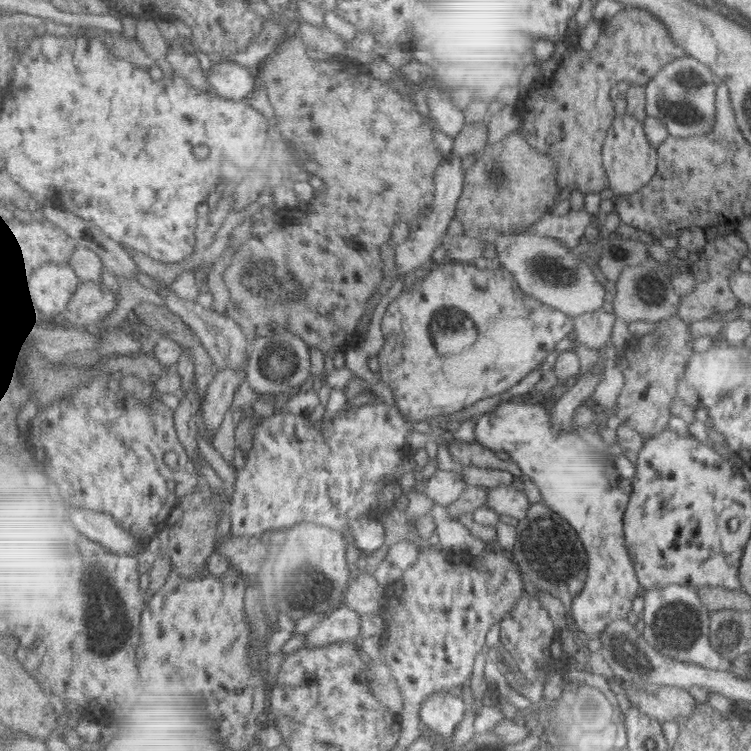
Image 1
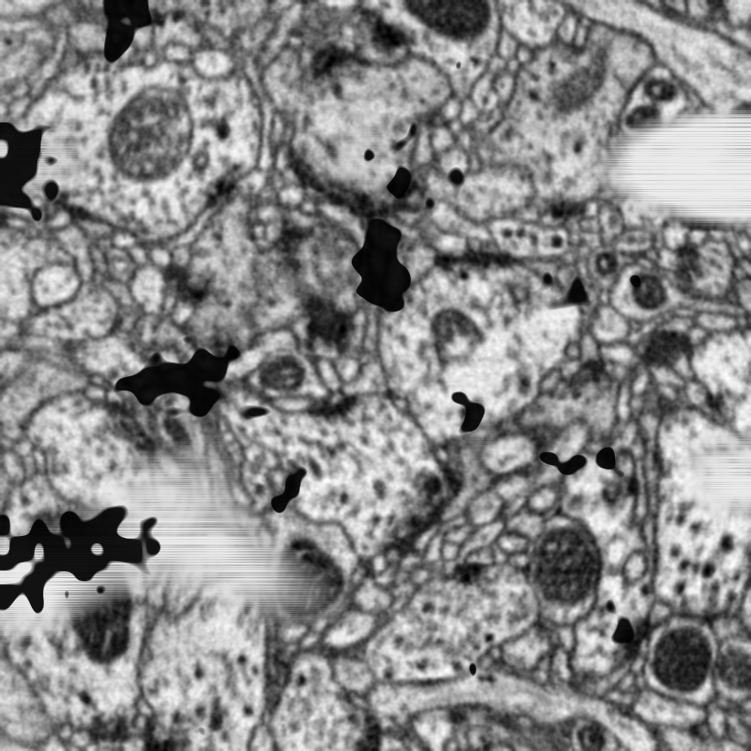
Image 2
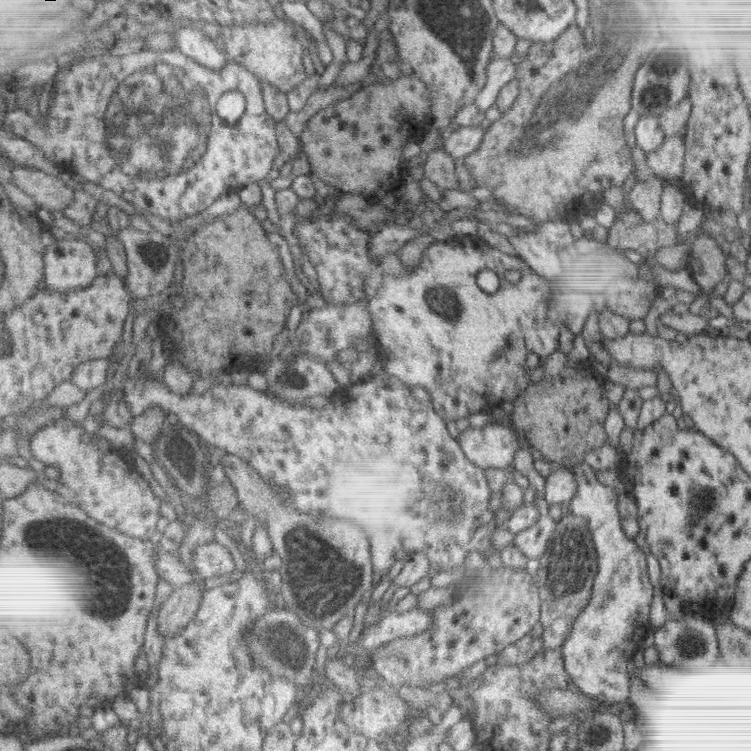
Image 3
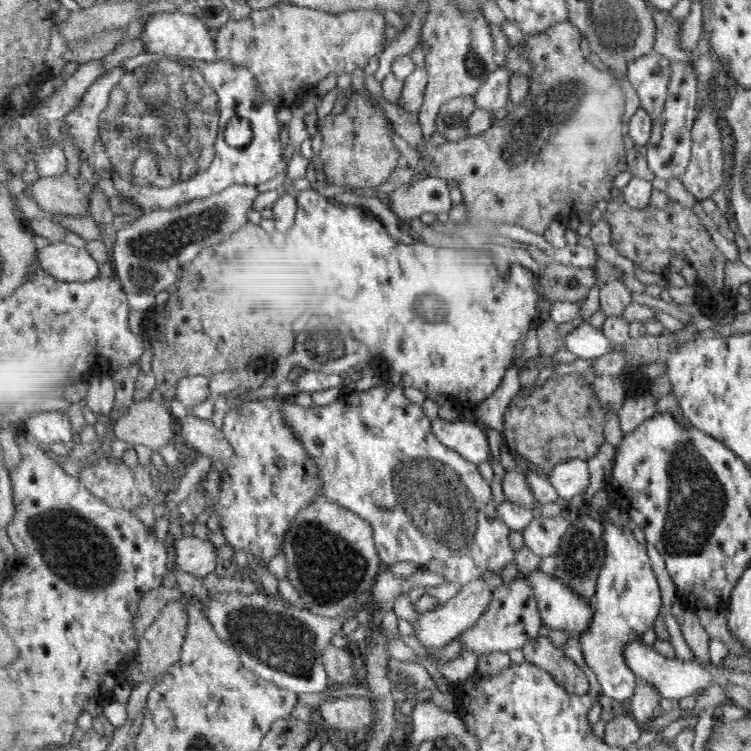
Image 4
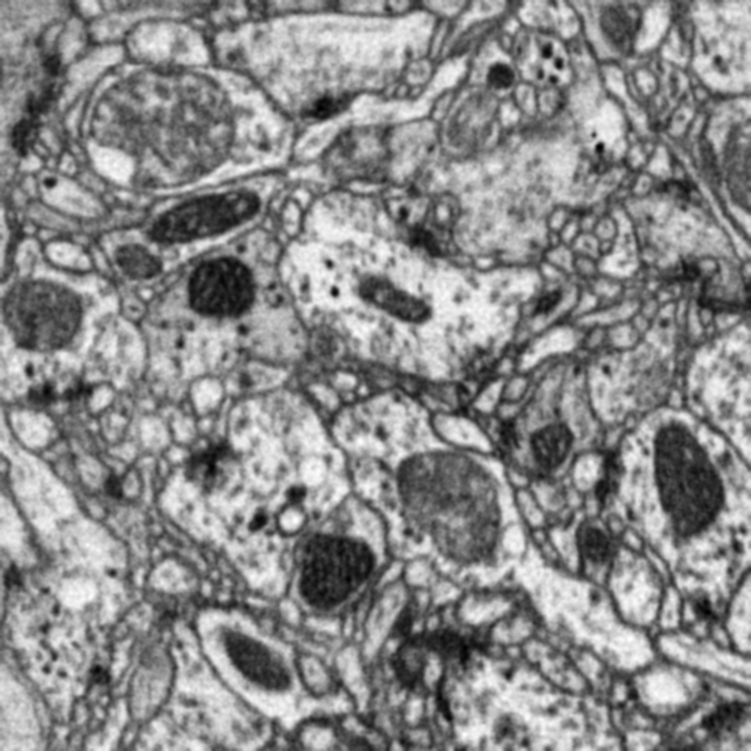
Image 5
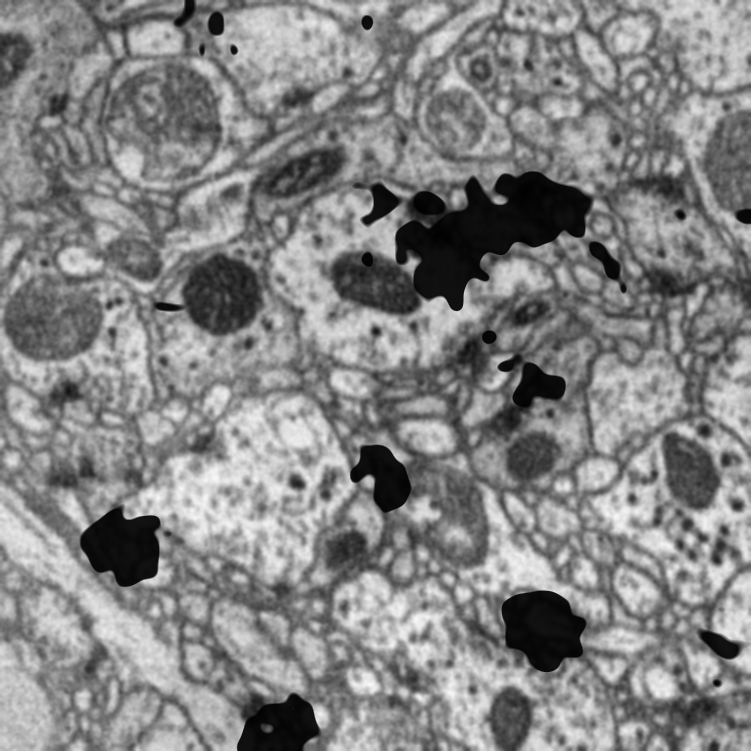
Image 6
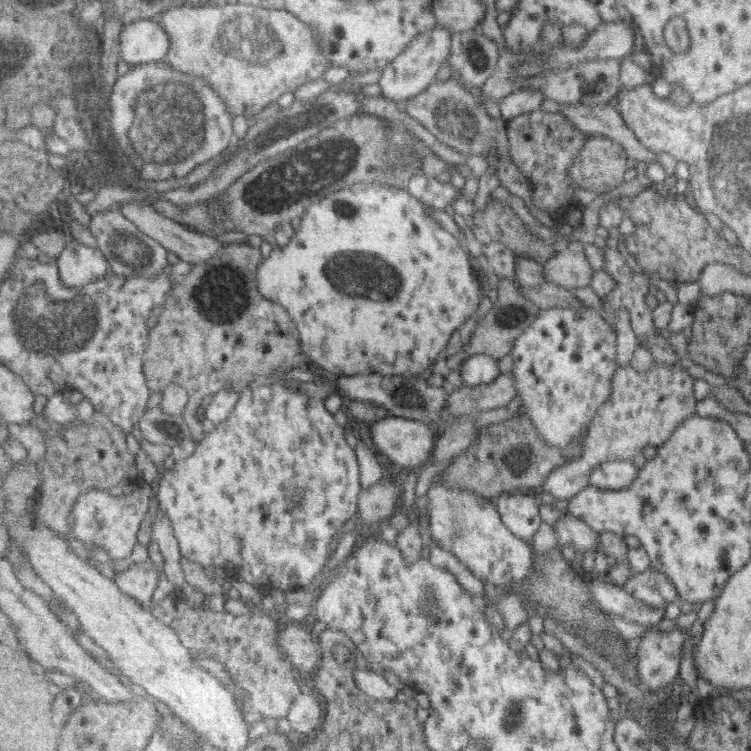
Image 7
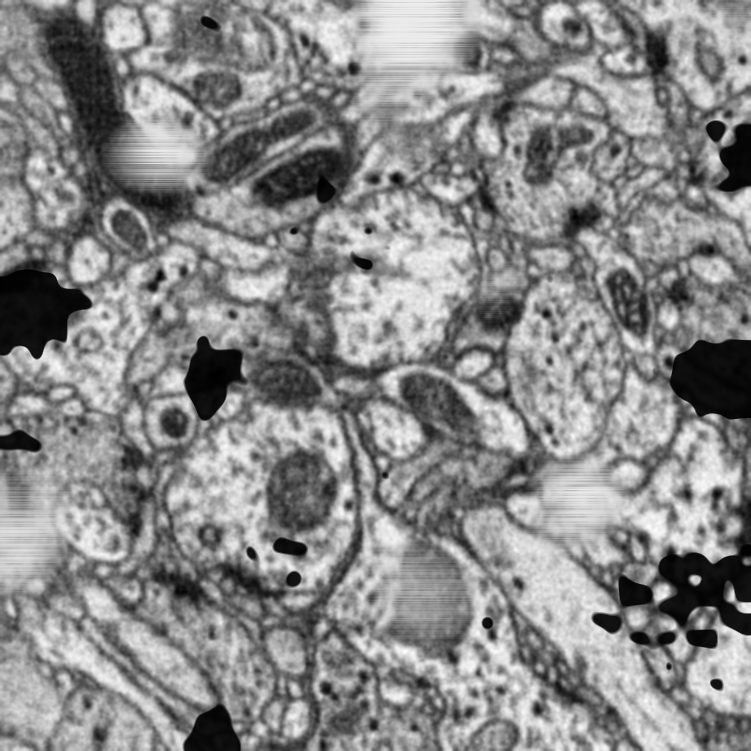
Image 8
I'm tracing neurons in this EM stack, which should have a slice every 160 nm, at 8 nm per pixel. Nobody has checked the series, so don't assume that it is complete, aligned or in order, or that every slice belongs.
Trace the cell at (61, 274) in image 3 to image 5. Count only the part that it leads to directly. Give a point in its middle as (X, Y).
(66, 254)

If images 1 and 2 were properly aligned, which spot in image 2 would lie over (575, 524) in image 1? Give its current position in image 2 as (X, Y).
(591, 540)

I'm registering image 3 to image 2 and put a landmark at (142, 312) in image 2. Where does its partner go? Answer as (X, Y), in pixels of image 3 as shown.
(149, 311)

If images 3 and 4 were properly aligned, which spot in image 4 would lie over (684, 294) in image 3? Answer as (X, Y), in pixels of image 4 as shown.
(681, 291)

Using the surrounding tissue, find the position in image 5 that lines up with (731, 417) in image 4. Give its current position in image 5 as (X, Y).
(727, 408)

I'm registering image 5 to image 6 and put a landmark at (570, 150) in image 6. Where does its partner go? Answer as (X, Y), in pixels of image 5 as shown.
(577, 154)

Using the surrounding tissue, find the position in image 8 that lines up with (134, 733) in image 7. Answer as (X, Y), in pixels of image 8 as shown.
(141, 732)

